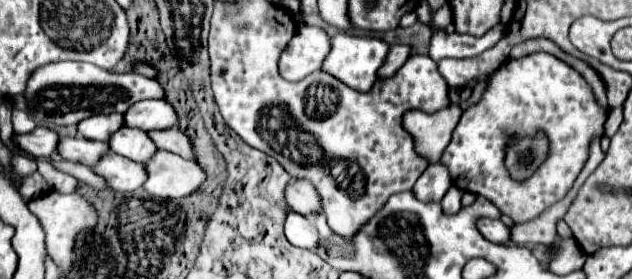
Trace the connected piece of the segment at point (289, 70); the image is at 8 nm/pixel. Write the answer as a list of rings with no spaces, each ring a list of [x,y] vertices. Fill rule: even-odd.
[[[300,25],[280,57],[280,75],[300,81],[318,71],[330,53],[330,39],[322,27]]]

